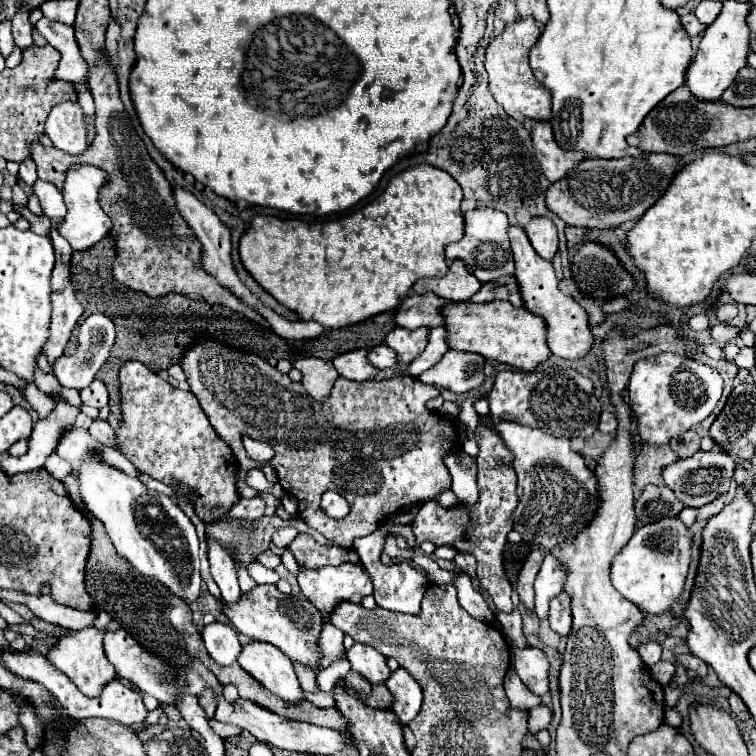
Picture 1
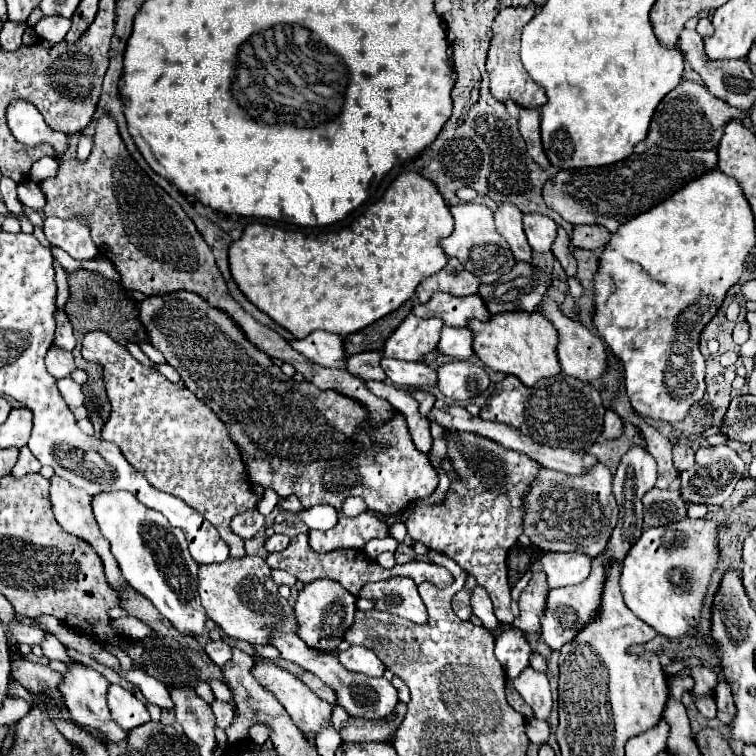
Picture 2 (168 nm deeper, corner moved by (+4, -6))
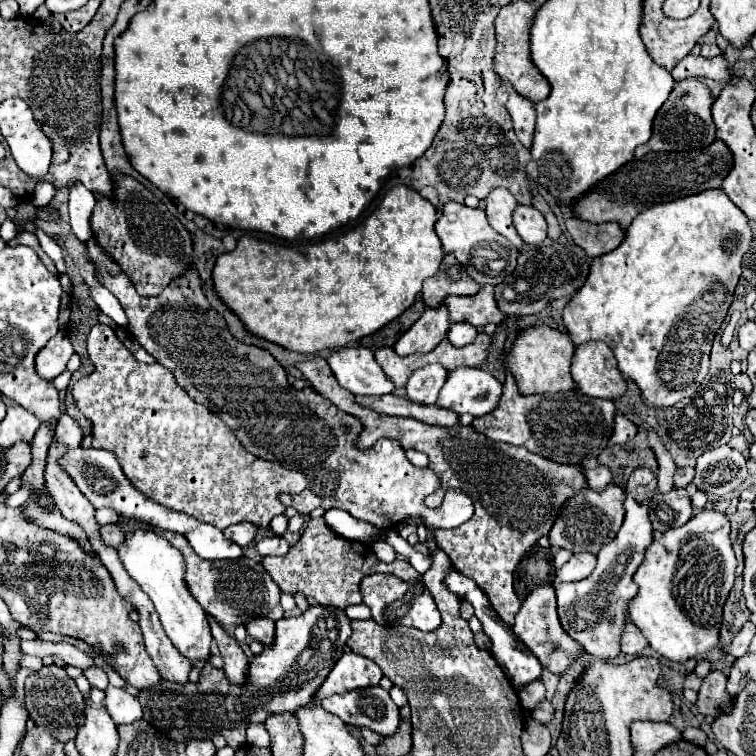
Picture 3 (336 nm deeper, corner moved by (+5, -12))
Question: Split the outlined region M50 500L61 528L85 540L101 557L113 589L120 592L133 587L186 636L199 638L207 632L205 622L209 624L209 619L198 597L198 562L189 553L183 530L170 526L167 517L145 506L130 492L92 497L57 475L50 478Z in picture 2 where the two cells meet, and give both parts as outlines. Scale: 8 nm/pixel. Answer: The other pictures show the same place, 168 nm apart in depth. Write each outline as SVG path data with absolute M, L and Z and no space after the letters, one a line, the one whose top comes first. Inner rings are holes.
M54 475L50 478L50 500L54 517L61 525L61 528L69 532L69 534L74 534L77 538L85 540L101 557L108 584L119 592L130 589L130 584L125 581L125 577L121 569L119 569L117 560L115 560L111 552L109 541L103 537L103 533L99 525L97 525L97 520L95 520L92 510L92 496L85 493L85 490L76 488L76 486L70 484L69 481L64 480L64 478Z
M126 491L94 495L92 510L130 587L151 601L178 632L192 638L205 634L209 619L198 597L198 562L189 553L184 531L170 526L161 512L148 508Z

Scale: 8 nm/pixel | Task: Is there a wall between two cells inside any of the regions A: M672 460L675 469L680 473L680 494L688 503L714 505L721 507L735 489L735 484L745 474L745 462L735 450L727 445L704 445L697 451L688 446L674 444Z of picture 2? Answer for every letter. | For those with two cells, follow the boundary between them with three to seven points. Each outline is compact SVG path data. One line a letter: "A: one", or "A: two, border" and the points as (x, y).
A: two, border (695, 452), (693, 464), (679, 472)

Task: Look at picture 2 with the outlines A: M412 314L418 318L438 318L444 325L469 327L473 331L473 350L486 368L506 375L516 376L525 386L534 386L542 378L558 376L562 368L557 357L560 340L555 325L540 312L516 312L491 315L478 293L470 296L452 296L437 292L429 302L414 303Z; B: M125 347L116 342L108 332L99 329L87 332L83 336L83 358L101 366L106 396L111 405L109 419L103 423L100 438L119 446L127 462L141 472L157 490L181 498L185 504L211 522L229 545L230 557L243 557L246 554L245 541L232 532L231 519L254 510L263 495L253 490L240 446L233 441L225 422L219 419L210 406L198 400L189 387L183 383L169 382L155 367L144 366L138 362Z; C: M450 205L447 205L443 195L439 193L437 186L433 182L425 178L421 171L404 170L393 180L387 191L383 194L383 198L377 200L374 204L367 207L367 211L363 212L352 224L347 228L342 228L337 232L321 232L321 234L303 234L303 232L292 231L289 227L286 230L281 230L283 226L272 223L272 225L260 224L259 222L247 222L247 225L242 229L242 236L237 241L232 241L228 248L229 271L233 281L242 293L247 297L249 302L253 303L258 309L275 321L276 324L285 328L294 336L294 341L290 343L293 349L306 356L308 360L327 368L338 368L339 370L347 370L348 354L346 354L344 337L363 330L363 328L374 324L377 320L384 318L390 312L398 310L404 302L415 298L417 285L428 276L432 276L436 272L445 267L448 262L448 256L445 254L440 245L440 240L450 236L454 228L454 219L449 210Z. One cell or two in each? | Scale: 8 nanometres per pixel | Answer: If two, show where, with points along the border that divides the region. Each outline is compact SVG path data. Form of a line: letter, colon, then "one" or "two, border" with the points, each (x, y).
A: two, border (492, 315), (485, 321), (474, 318), (467, 324), (468, 326)
B: one
C: two, border (343, 337), (331, 331), (315, 329), (306, 336), (295, 340)

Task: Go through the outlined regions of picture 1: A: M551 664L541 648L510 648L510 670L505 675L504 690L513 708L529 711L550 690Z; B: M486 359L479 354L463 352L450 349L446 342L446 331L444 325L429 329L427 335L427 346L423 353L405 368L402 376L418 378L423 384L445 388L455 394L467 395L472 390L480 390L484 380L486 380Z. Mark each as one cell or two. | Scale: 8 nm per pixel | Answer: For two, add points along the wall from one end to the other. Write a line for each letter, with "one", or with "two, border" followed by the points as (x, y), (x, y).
A: two, border (510, 667), (514, 669), (519, 679), (539, 698)
B: two, border (450, 349), (436, 364), (418, 376)

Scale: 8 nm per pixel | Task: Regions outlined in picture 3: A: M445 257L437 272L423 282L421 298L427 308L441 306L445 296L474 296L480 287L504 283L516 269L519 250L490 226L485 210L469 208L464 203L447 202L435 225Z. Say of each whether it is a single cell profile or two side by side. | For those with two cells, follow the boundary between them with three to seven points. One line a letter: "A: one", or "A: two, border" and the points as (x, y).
A: two, border (445, 253), (450, 253), (480, 286)

